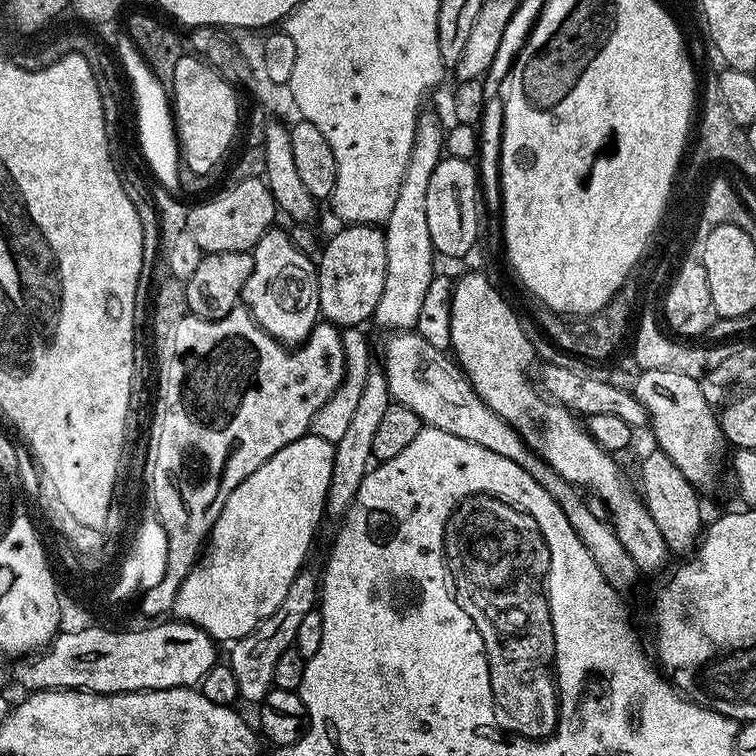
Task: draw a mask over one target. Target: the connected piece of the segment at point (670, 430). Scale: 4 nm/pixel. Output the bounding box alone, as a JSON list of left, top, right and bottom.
[635,370,726,490]

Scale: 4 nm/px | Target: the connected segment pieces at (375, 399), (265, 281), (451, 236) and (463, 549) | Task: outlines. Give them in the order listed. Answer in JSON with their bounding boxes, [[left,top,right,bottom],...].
[[326,366,390,522],[243,226,321,346],[426,155,482,256],[444,496,560,740]]

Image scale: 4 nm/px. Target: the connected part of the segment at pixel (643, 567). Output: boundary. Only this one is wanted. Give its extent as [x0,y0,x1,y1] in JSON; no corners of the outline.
[448,272,670,573]

